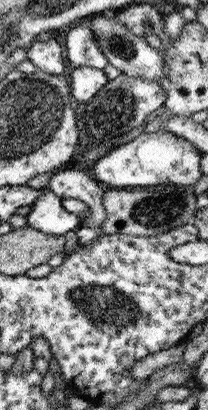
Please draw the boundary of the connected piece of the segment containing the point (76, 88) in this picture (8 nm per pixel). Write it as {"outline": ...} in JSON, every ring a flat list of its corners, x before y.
{"outline":[[78,66,71,76,71,96,79,103,89,103,99,90,107,85,108,78,101,68]]}

